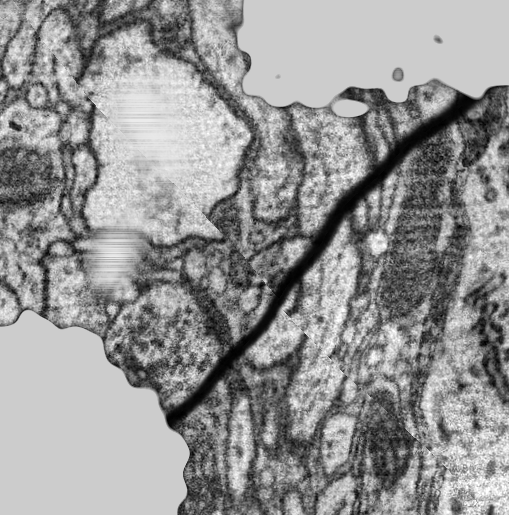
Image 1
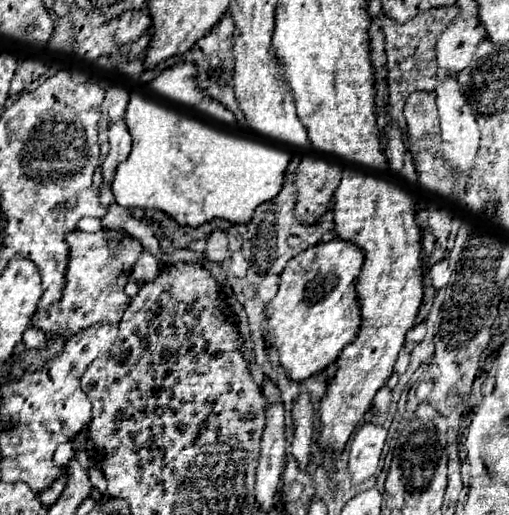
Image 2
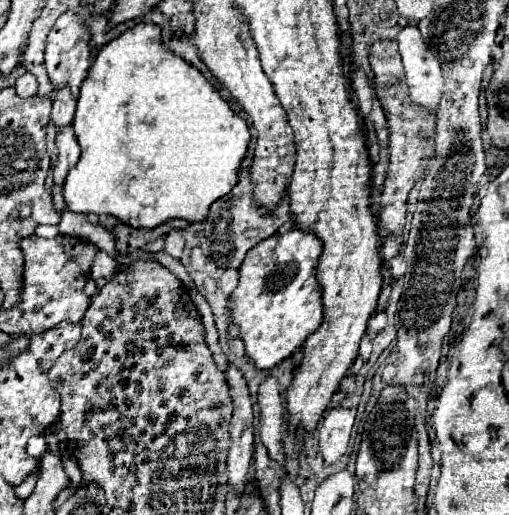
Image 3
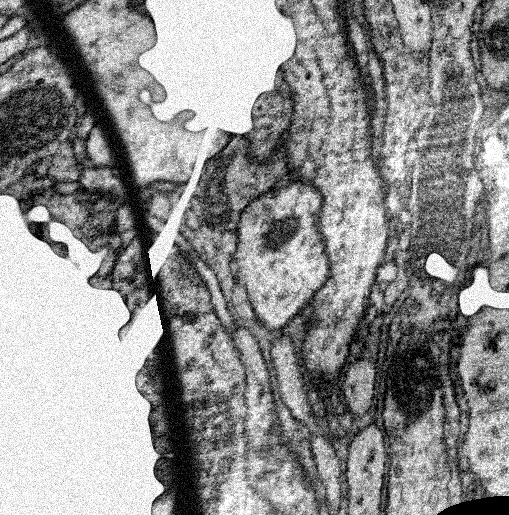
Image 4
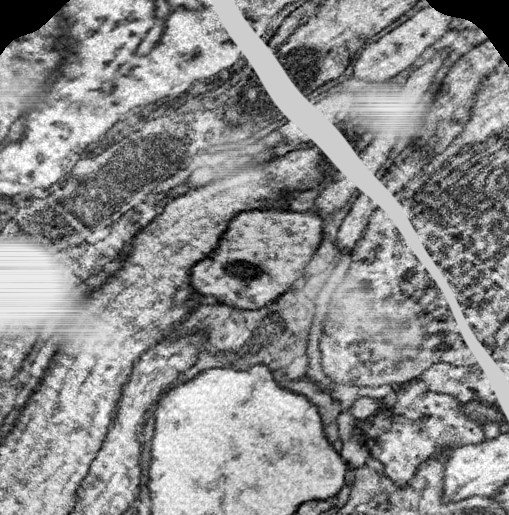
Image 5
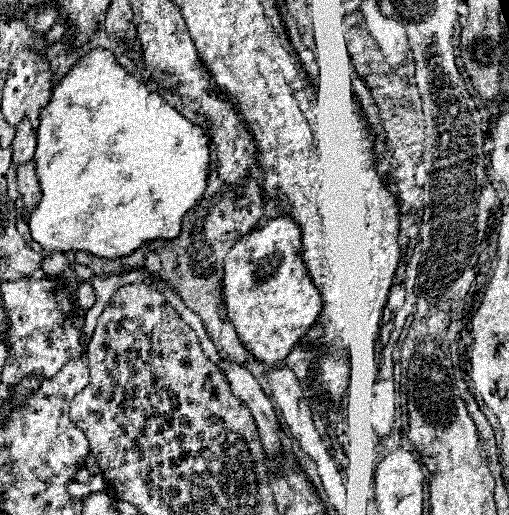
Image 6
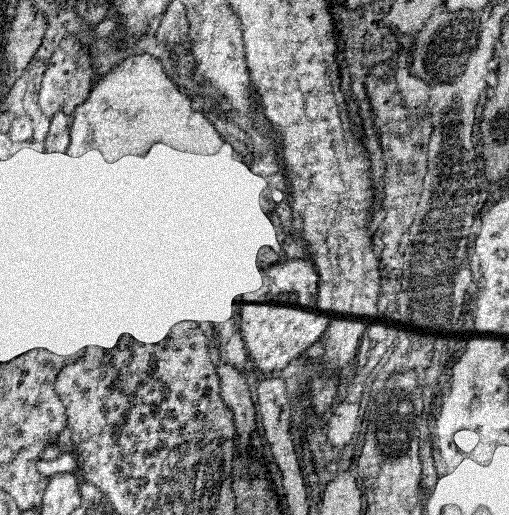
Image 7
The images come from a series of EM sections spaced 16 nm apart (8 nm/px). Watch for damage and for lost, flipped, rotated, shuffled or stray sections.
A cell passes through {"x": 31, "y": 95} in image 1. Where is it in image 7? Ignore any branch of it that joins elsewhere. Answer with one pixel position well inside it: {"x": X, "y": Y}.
{"x": 22, "y": 129}

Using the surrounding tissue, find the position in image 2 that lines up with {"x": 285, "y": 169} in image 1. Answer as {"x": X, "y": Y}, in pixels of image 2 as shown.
{"x": 325, "y": 171}

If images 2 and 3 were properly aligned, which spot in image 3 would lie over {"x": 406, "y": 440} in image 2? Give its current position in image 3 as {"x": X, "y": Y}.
{"x": 375, "y": 422}

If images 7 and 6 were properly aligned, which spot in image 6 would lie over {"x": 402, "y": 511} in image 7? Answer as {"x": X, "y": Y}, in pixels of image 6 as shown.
{"x": 469, "y": 470}

